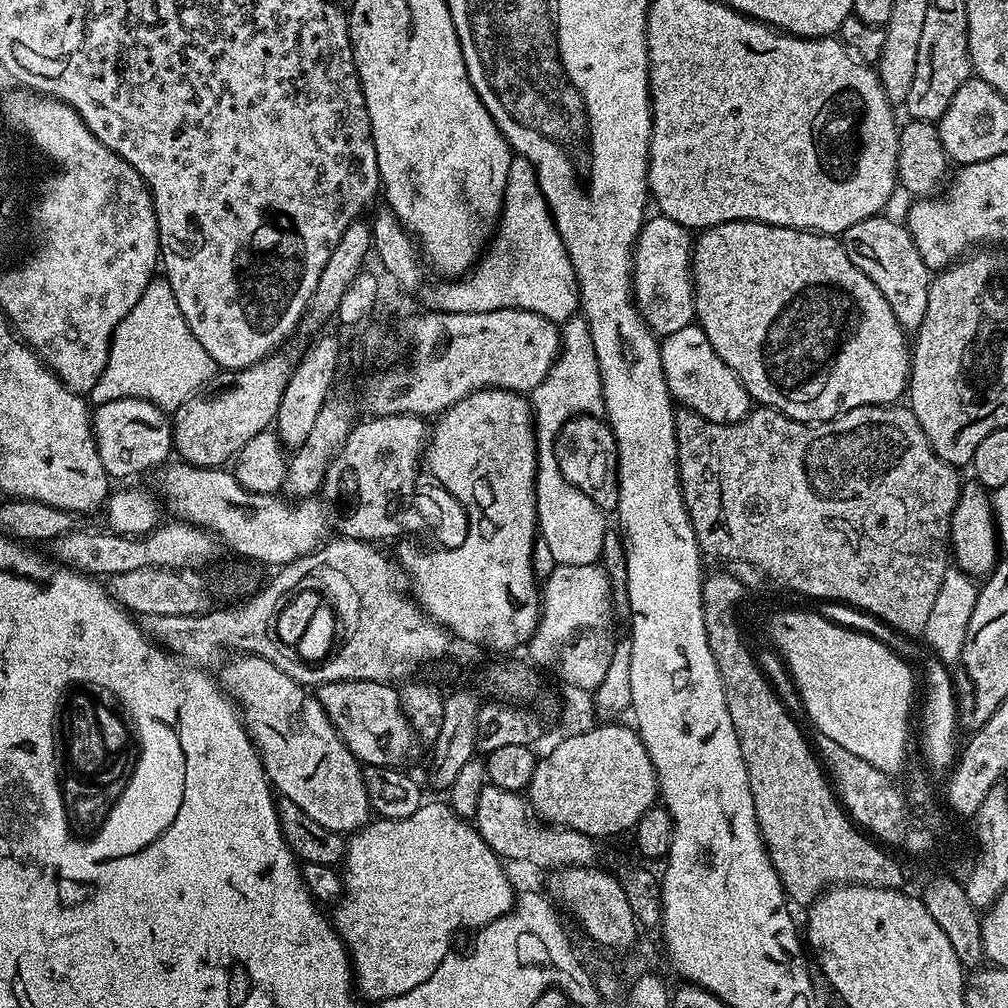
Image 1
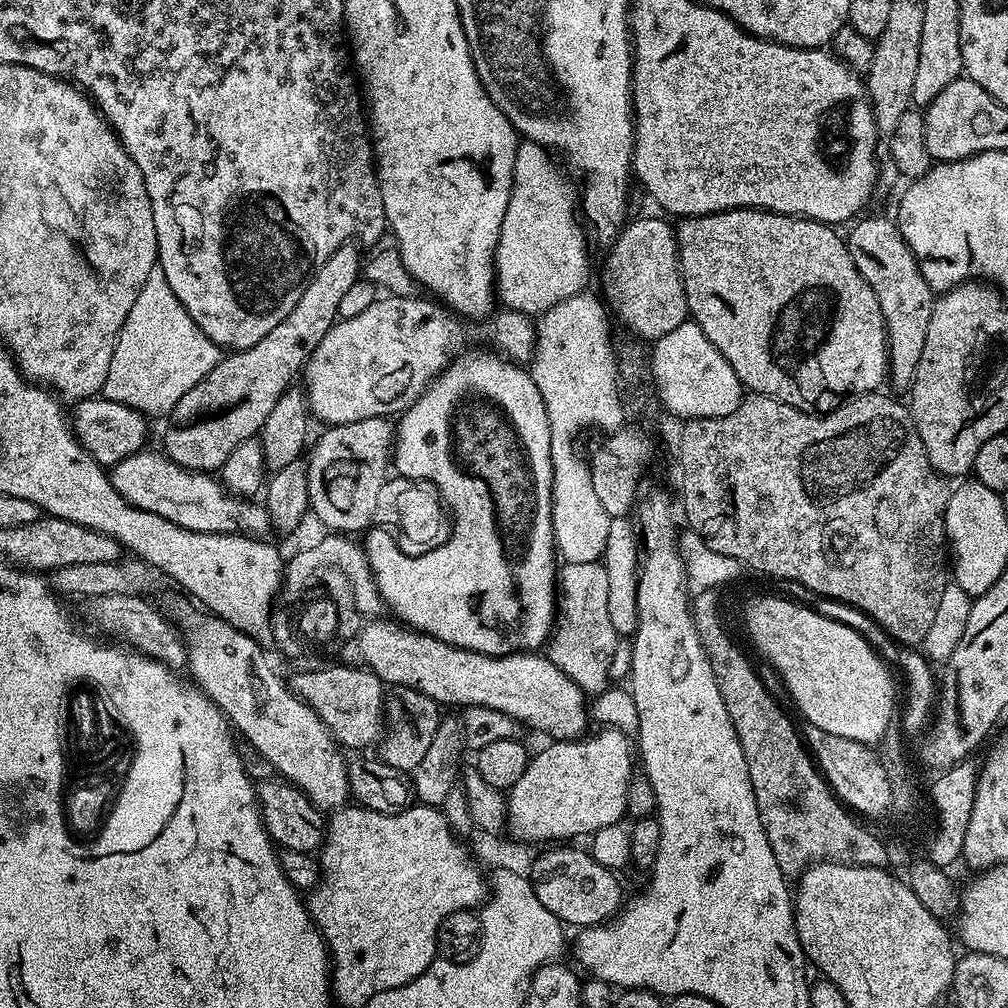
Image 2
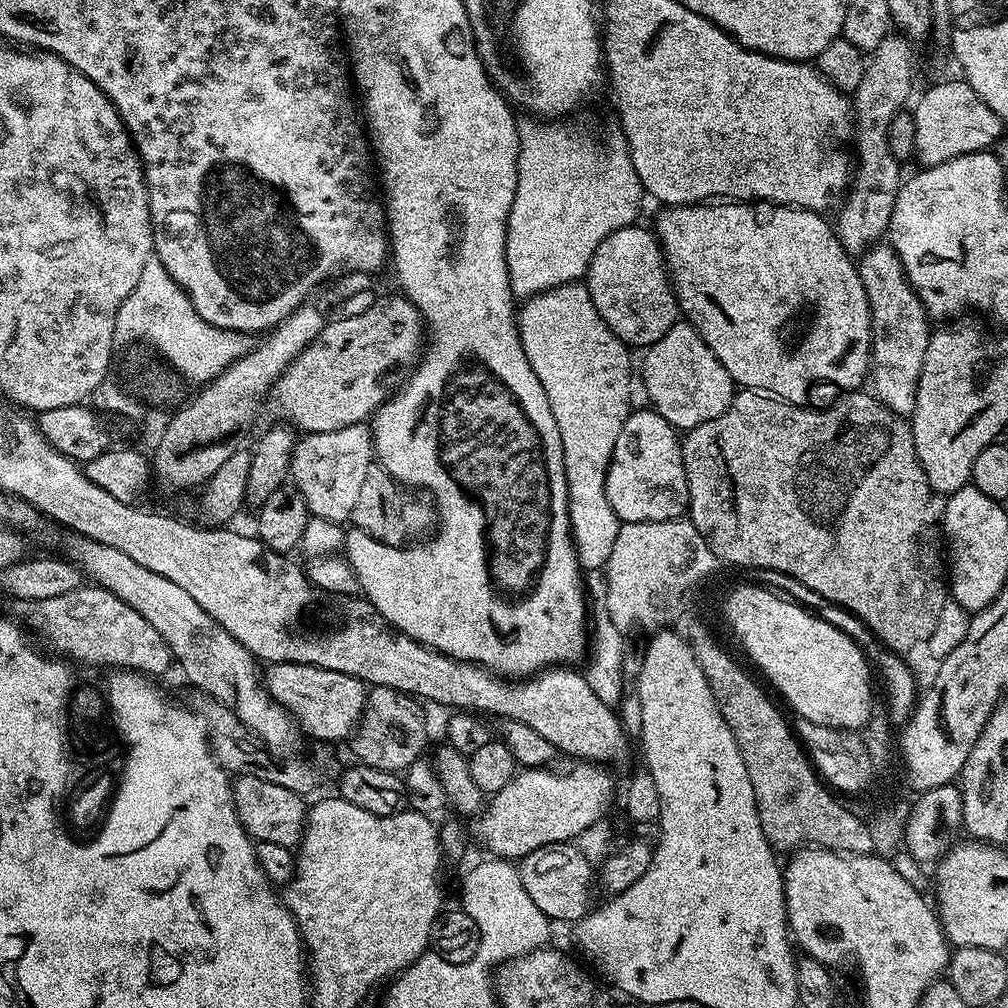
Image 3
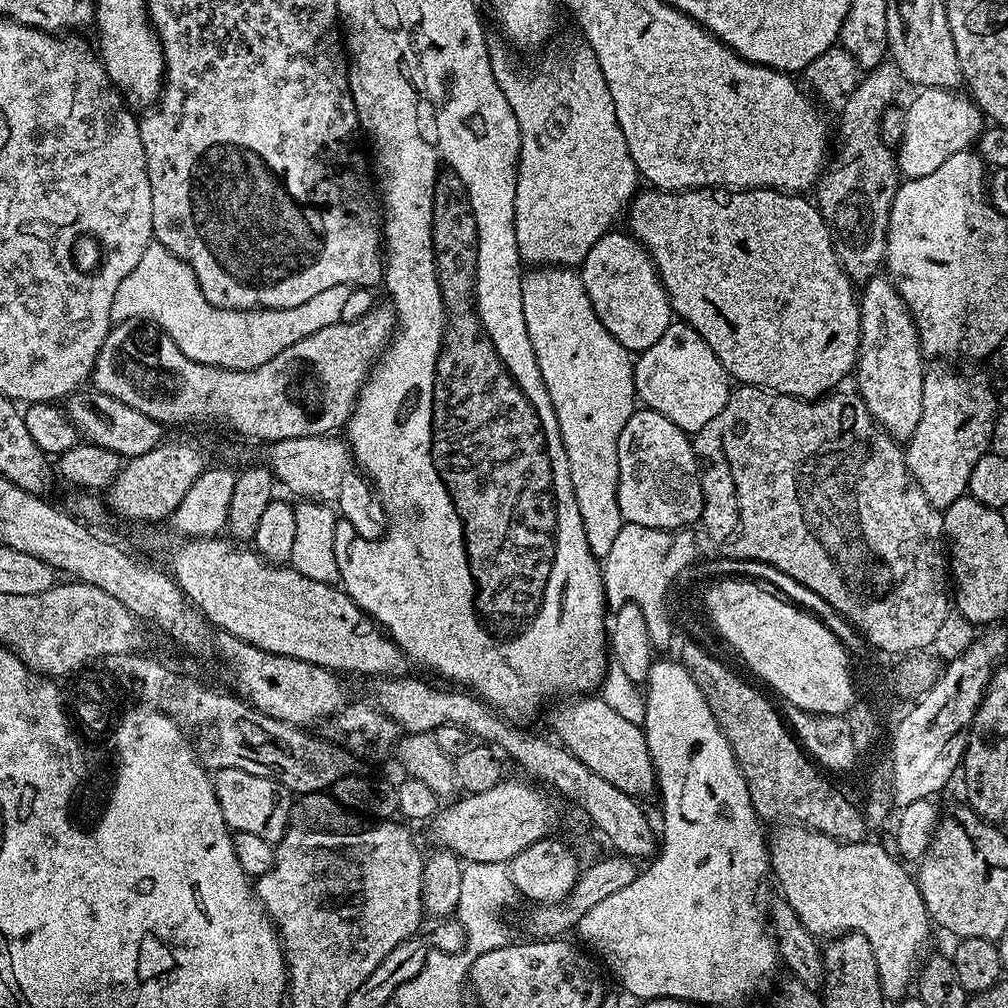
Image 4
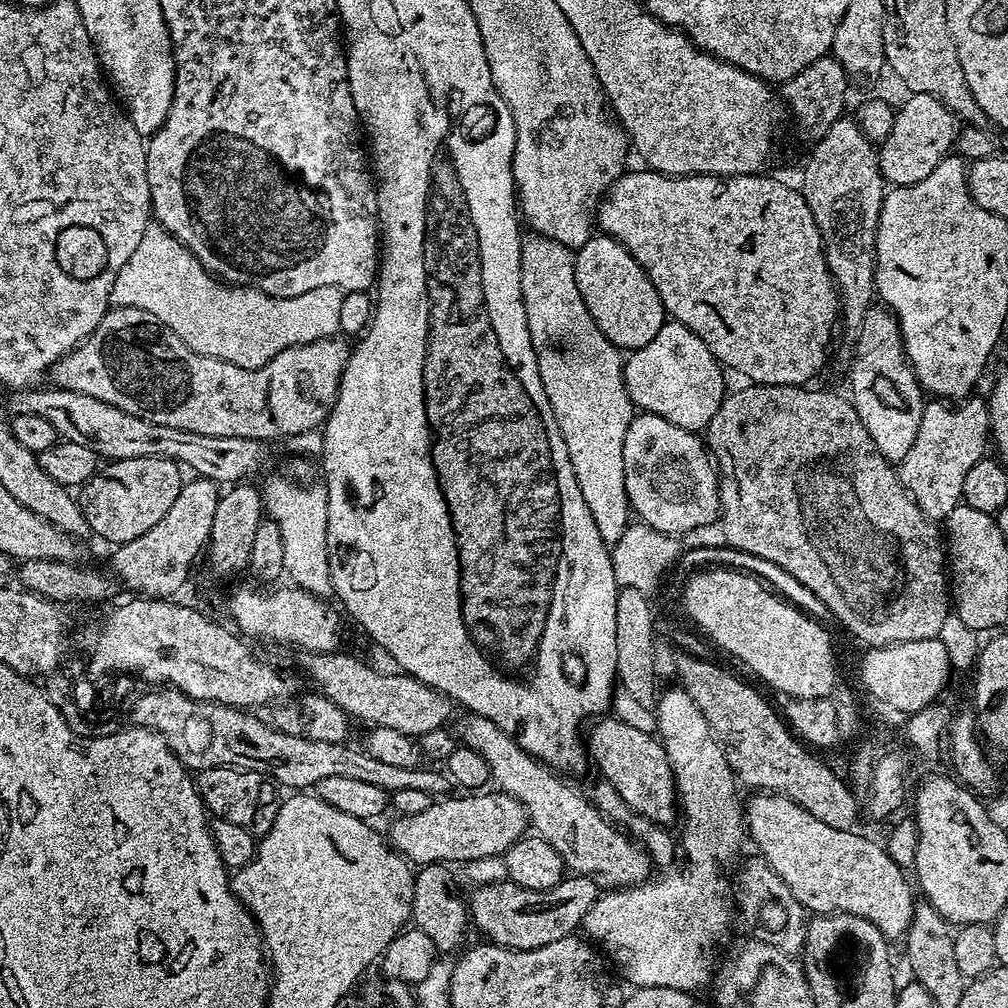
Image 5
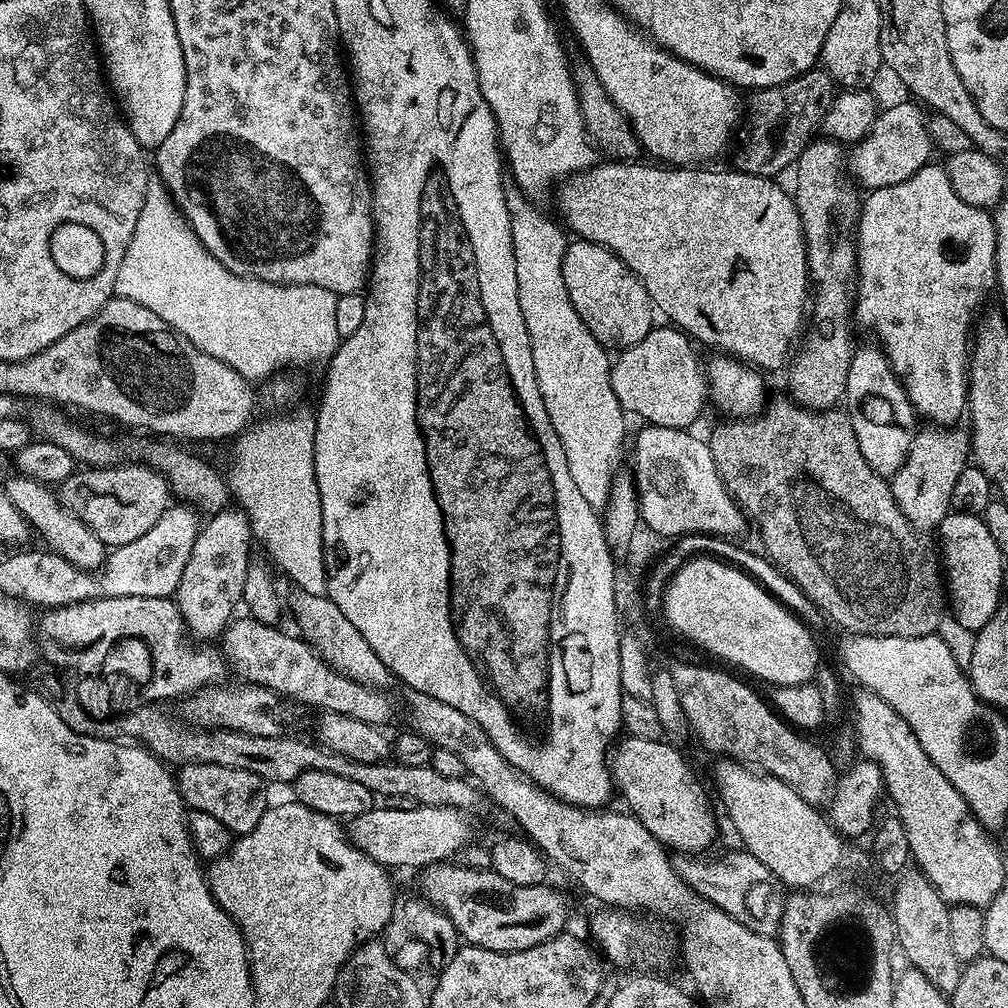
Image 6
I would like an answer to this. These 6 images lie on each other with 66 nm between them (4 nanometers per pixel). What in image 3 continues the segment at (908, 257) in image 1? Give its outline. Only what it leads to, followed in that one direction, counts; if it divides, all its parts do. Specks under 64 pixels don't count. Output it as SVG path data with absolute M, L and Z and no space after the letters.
M877 242L859 257L858 278L864 287L864 298L870 306L872 319L871 395L891 412L907 417L916 405L918 378L922 374L924 351L930 335L930 317L908 283L891 243Z

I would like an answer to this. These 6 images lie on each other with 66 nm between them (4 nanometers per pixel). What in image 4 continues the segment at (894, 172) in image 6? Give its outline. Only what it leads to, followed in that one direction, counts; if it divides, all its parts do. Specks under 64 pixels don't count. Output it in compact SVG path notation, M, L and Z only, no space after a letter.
M926 88L915 94L917 96L904 108L904 129L900 143L894 149L894 163L899 175L910 180L922 178L926 174L934 174L934 170L938 170L938 166L942 166L942 162L946 162L950 154L969 151L986 127L984 113L976 105L975 100L967 95L956 96L960 94L947 88Z

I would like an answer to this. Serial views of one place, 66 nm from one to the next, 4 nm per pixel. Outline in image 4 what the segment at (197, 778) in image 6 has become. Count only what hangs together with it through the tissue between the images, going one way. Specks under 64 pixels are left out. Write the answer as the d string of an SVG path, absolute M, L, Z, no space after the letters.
M221 768L212 776L212 789L218 798L222 818L233 833L258 834L278 842L284 836L284 829L294 807L293 793L278 787L273 780L258 774L246 774L246 770Z

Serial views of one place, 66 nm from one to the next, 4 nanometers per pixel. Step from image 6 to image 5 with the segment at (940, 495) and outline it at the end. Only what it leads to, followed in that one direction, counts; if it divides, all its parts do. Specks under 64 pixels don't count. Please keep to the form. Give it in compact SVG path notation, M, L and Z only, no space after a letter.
M932 398L925 403L922 422L914 437L914 446L906 458L898 461L898 475L904 489L933 522L947 521L950 510L962 500L962 482L966 482L966 470L985 455L984 447L990 444L988 405L983 399L965 398L959 402L945 402Z

